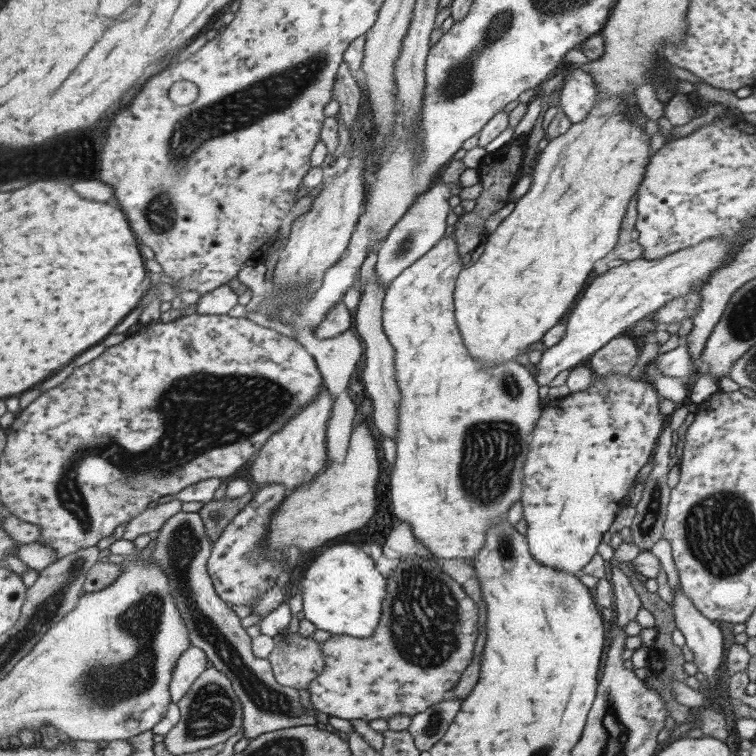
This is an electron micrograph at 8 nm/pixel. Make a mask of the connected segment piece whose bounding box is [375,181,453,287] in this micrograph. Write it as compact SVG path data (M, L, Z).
M437 181L426 193L420 194L407 213L394 225L388 236L378 246L375 273L380 286L389 286L408 266L422 258L441 238L446 230L446 216L451 210L448 199L453 196L451 188Z

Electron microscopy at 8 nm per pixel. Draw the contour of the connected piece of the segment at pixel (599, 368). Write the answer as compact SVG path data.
M628 336L614 338L585 363L594 375L628 375L638 362L638 347Z

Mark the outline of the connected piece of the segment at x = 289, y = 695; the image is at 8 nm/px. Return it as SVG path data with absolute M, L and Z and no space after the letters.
M182 509L171 516L157 531L153 559L168 579L174 604L189 629L192 645L201 648L212 666L230 680L243 706L243 726L246 739L256 739L265 732L302 725L316 725L316 717L306 715L298 690L280 686L273 675L270 661L254 656L252 638L240 623L240 617L215 591L207 571L211 541L197 512Z

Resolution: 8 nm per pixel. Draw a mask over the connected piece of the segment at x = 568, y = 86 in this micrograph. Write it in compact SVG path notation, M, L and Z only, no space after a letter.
M575 67L563 78L558 107L572 123L580 123L593 110L593 104L599 99L598 95L599 90L592 75Z

